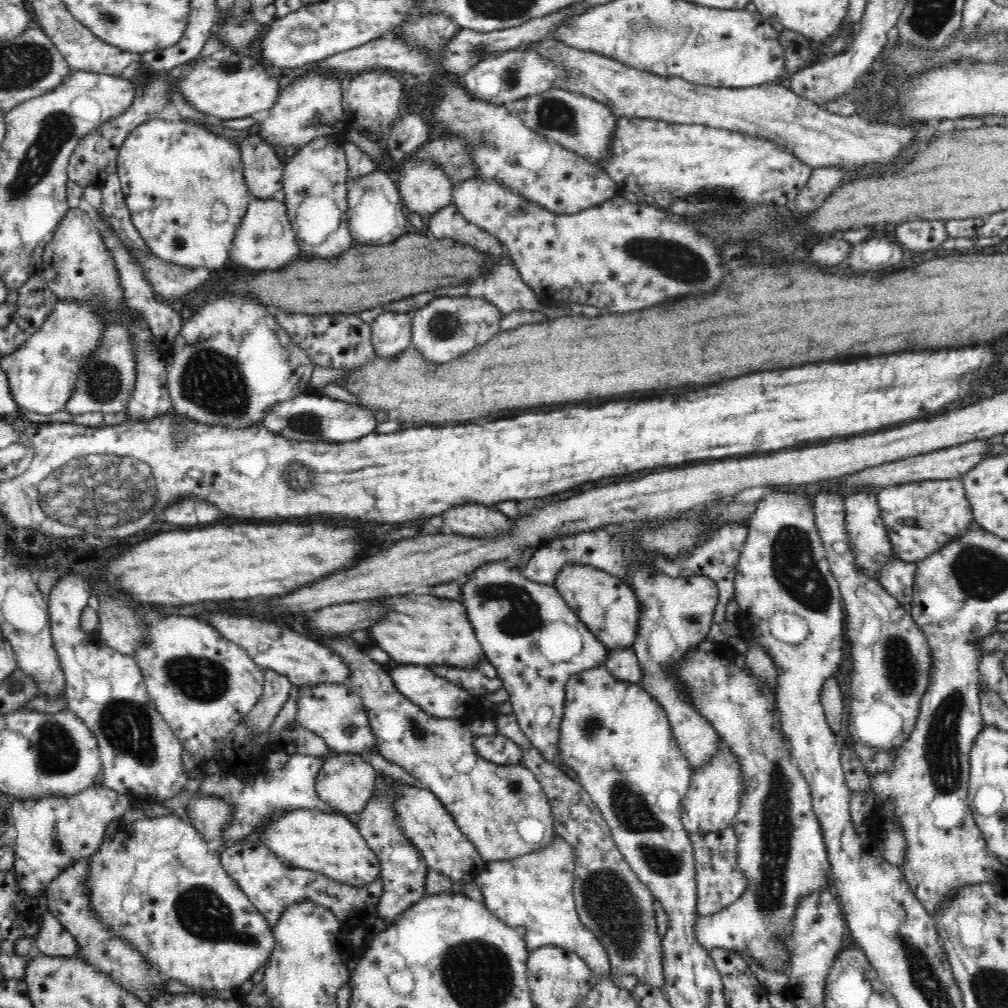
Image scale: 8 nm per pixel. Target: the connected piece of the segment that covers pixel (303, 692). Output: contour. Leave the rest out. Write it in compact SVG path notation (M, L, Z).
M320 683L314 686L301 686L297 705L294 721L302 728L320 736L335 752L359 755L370 749L378 752L362 697L349 684Z

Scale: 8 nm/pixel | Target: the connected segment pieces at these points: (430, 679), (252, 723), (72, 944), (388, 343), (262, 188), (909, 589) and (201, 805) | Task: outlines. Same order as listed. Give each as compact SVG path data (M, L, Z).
M399 664L389 672L396 688L410 702L417 704L424 712L436 718L461 719L466 707L474 696L462 687L445 679L442 675L437 675L427 665L402 665Z
M265 668L262 671L264 672L262 696L256 702L256 706L242 719L243 725L251 728L251 732L255 734L270 729L274 718L290 698L288 692L293 685L287 676L278 674L272 669Z
M51 911L42 915L40 932L35 938L35 950L50 957L74 957L81 954L77 939L63 928Z
M382 312L370 324L372 346L376 355L393 359L412 342L412 318L405 312Z
M254 132L240 143L244 176L253 198L266 200L281 196L285 165L276 151Z
M892 557L879 570L880 584L893 596L900 605L911 603L915 591L915 562L906 562L898 557Z
M221 796L190 798L186 808L188 822L207 841L222 838L224 829L231 821L233 806L226 804Z

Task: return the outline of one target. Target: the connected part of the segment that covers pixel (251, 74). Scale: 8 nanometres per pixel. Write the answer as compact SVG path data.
M224 49L211 57L198 59L194 68L177 81L184 100L198 112L219 116L224 120L244 118L262 111L269 112L280 94L278 82L270 78L262 64L254 58L228 54L228 51Z

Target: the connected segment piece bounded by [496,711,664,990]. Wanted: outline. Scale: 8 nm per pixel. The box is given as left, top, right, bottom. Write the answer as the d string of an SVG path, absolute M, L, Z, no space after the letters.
M498 711L496 729L498 729L497 734L502 734L506 739L513 741L522 748L521 764L530 769L536 775L536 779L540 781L540 786L544 789L544 794L548 797L548 803L550 803L550 809L552 809L554 830L572 847L575 866L573 882L575 908L584 927L594 933L596 939L600 941L600 945L606 950L610 958L611 975L634 975L638 979L638 985L649 984L658 990L662 990L664 988L662 938L664 937L658 934L658 926L656 925L656 913L654 912L654 904L658 903L656 897L630 868L622 851L616 846L616 841L614 841L611 830L603 819L600 809L588 792L585 791L585 788L579 782L576 782L572 775L562 772L562 769L556 767L556 765L546 762L546 759L542 757L542 753L532 745L528 736L525 736L515 713L502 714Z

